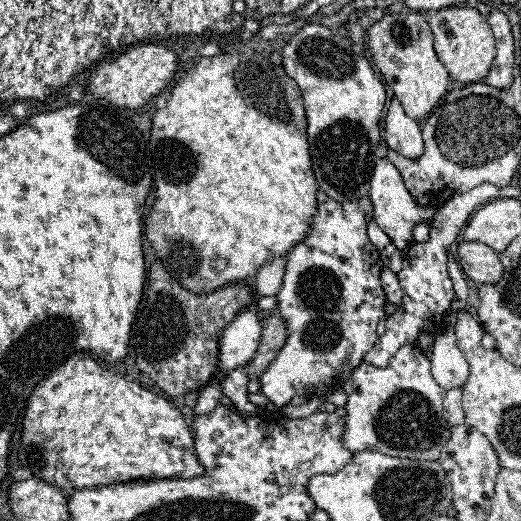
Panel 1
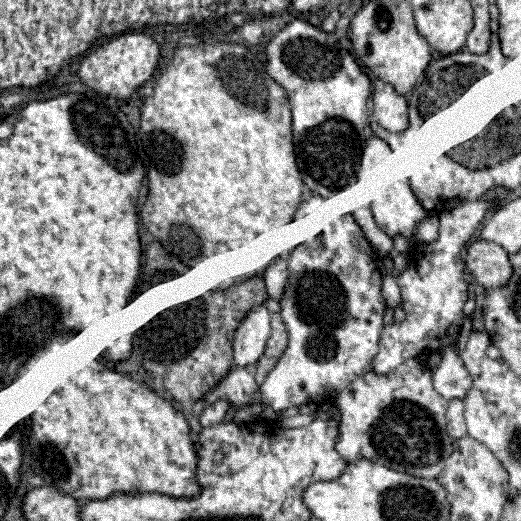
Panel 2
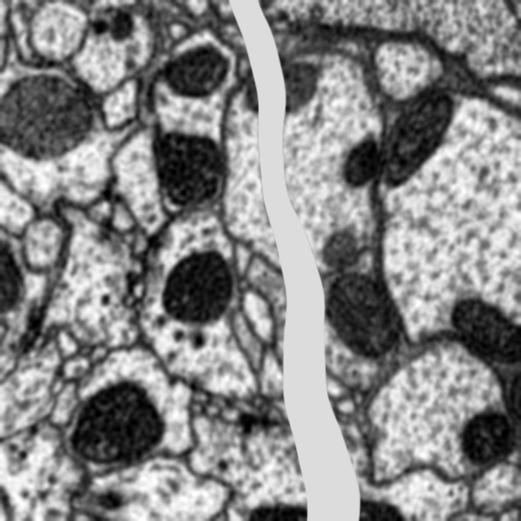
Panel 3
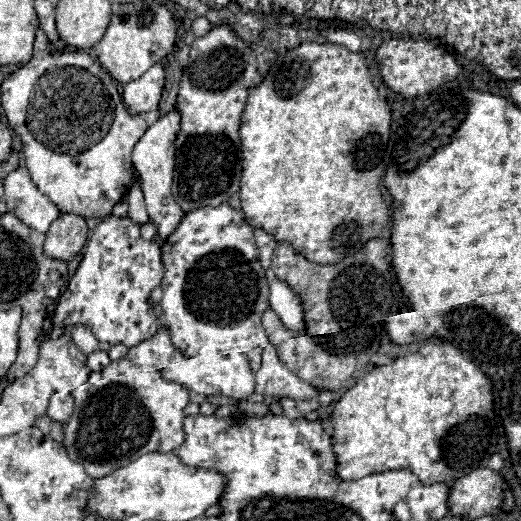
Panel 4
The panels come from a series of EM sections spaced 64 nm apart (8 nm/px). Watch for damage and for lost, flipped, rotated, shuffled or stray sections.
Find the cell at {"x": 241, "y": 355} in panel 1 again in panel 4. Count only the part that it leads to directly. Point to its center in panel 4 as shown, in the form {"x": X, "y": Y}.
{"x": 281, "y": 299}

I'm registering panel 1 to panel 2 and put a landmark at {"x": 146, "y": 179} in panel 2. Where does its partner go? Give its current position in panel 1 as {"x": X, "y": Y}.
{"x": 152, "y": 186}

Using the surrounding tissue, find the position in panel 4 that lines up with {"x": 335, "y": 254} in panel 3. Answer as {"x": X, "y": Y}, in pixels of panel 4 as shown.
{"x": 338, "y": 246}

